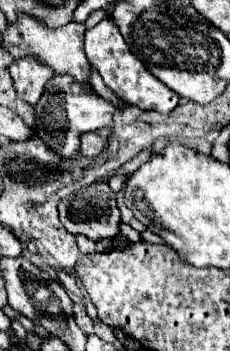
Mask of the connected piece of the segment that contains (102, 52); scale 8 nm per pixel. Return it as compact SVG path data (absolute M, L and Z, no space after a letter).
M105 17L95 27L87 29L87 33L85 33L85 53L87 53L89 63L103 77L105 85L117 97L125 99L127 103L131 103L131 105L135 105L143 111L159 111L159 113L171 113L177 107L177 103L179 103L177 93L173 93L159 79L155 79L145 69L145 65L129 51L129 45L121 37L121 33L119 33L119 29L117 29L117 25L113 23L111 17Z

